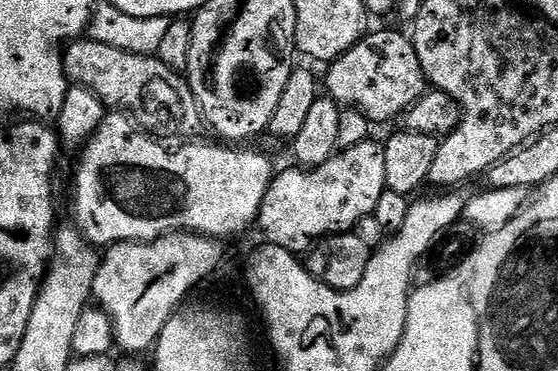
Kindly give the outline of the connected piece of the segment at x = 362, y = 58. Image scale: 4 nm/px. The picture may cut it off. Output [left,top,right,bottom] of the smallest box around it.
[326,30,426,124]

